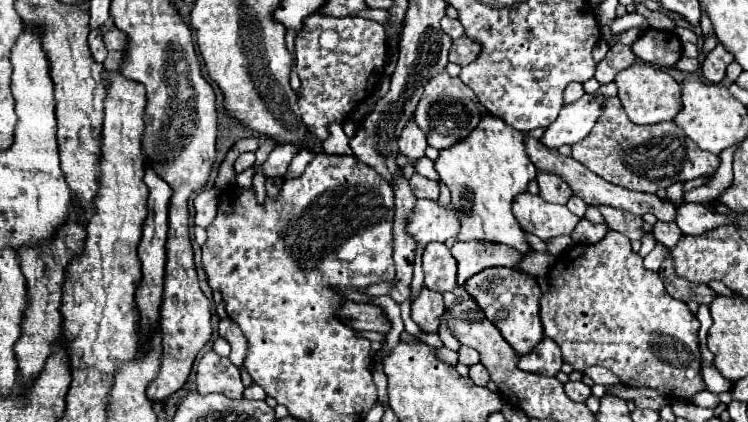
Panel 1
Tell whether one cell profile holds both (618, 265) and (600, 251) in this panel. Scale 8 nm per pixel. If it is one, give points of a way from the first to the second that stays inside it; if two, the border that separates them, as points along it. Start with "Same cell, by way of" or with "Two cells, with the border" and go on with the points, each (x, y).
Same cell, by way of (614, 249)

